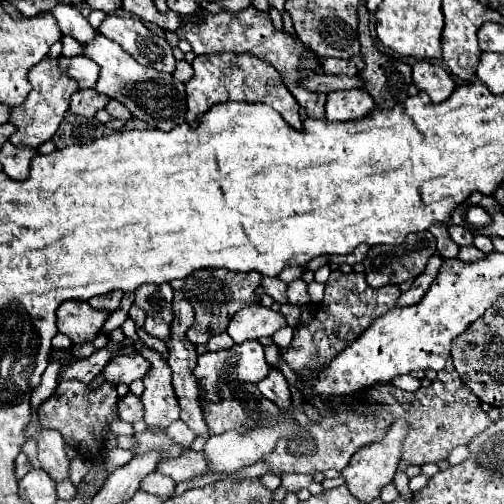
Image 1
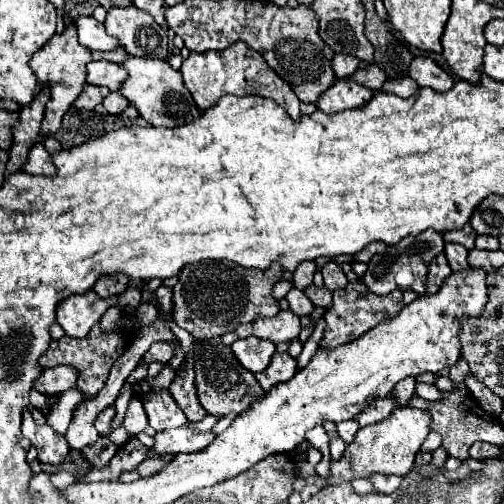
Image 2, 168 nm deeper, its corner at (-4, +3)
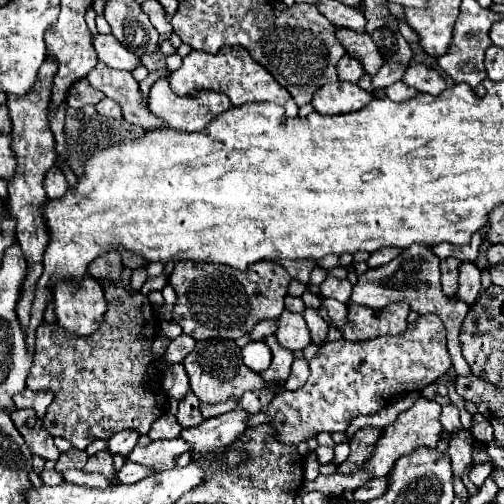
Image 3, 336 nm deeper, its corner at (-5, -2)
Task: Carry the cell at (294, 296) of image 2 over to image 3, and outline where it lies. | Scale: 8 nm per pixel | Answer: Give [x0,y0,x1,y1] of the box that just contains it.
[302,309,330,347]

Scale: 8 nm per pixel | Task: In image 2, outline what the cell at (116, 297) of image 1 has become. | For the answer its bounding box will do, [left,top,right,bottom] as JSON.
[93,274,129,298]

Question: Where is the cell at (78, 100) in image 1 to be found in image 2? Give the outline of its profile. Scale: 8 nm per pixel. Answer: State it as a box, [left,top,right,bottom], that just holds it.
[73,84,109,110]

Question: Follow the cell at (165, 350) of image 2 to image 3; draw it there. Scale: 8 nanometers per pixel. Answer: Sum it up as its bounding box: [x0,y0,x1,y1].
[164,333,196,363]

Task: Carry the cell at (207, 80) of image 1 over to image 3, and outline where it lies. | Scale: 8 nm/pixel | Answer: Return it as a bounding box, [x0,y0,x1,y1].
[170,47,298,117]

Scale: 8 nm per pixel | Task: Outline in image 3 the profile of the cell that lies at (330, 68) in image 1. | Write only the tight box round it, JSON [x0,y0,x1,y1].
[338,55,364,83]

